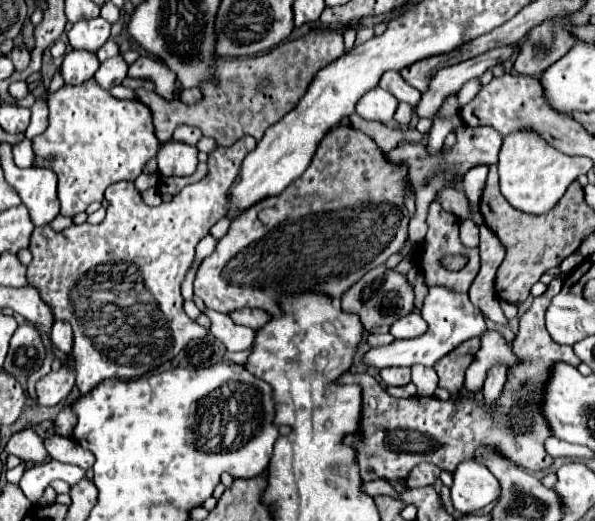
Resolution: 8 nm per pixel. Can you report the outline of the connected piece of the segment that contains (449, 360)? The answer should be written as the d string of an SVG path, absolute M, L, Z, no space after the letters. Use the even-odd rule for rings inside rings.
M474 337L470 341L464 341L462 345L458 345L458 349L450 351L446 357L436 361L436 365L434 365L434 369L440 377L440 387L448 389L454 399L458 397L458 391L464 385L464 373L466 373L468 365L474 361L478 349L480 349L480 337Z

